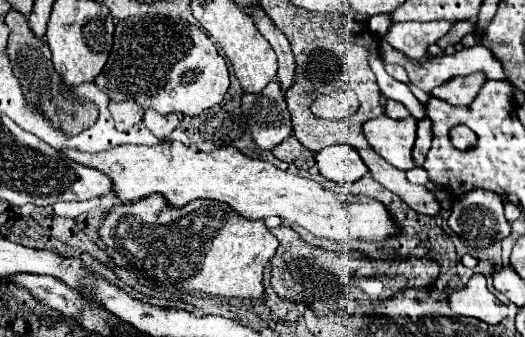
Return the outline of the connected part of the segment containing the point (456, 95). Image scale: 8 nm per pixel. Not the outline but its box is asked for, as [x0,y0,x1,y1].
[432,72,486,106]

